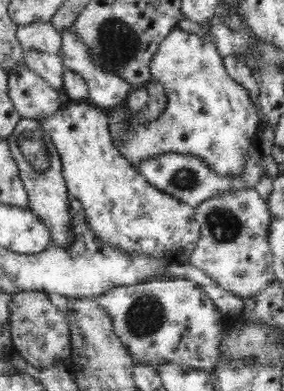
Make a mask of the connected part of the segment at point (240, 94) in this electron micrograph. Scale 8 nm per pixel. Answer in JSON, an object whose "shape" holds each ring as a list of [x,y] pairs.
{"shape":[[[174,27],[164,38],[164,41],[160,43],[149,65],[151,79],[155,79],[164,88],[167,95],[164,111],[161,111],[161,114],[154,121],[136,125],[132,131],[128,131],[127,128],[131,115],[124,108],[107,111],[110,134],[120,153],[135,166],[139,164],[141,159],[165,153],[195,155],[218,175],[224,177],[242,175],[244,167],[246,167],[248,151],[260,131],[259,114],[253,106],[248,92],[228,75],[224,65],[222,65],[222,62],[226,60],[228,60],[226,57],[222,57],[218,53],[216,44],[209,37],[202,38],[197,34]]]}

